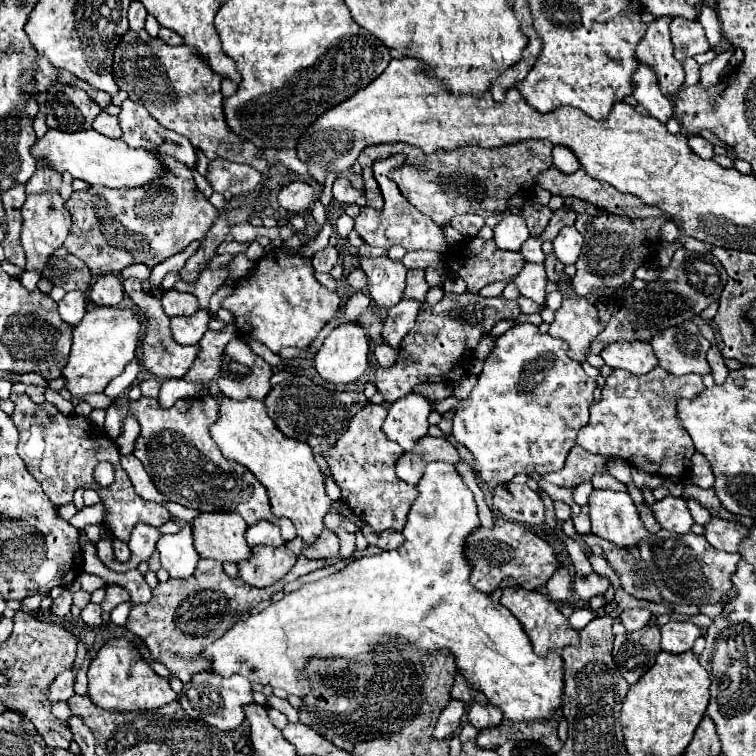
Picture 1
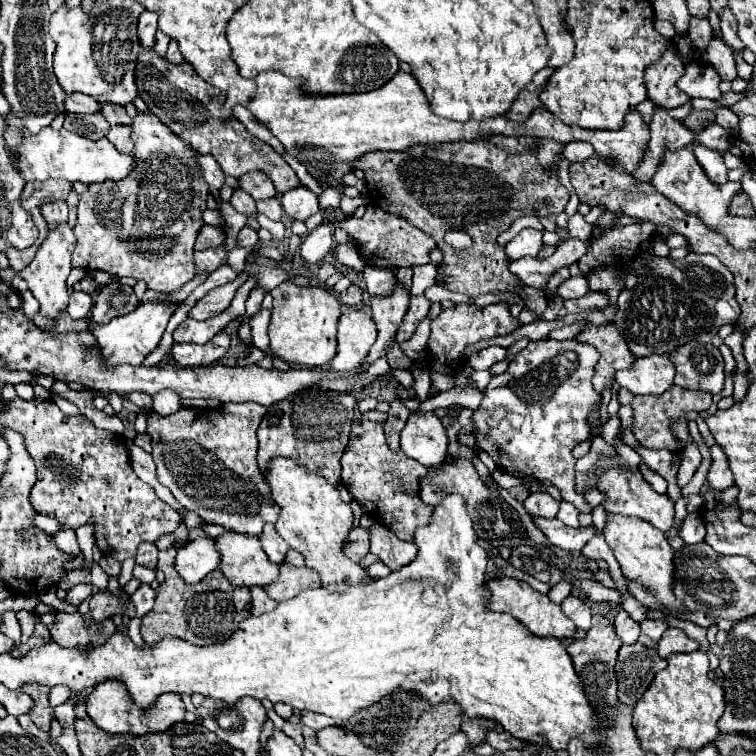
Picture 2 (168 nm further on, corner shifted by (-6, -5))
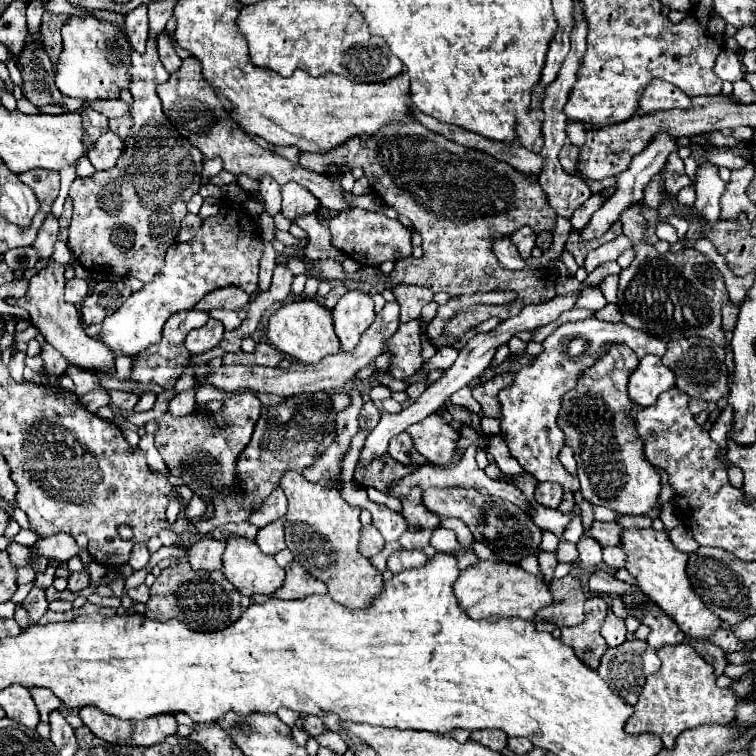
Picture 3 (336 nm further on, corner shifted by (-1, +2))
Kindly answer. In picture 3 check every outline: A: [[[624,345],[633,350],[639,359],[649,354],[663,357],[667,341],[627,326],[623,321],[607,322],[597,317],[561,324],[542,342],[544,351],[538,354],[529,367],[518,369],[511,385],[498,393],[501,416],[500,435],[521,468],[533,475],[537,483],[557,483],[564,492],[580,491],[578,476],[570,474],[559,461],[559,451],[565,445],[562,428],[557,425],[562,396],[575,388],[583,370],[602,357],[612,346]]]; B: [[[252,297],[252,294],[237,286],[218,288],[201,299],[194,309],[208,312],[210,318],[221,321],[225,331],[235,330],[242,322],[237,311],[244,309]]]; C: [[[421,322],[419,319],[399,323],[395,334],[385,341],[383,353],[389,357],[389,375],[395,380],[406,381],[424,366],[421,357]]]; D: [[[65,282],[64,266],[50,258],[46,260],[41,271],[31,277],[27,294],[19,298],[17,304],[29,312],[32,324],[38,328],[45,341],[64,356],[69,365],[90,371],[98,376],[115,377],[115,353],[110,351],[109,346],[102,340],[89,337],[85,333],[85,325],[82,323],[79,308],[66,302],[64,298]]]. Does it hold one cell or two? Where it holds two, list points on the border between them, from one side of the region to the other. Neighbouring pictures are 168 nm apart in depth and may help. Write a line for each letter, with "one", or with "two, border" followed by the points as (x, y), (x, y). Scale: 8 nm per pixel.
A: one
B: two, border (236, 311), (214, 308), (208, 312)
C: one
D: one

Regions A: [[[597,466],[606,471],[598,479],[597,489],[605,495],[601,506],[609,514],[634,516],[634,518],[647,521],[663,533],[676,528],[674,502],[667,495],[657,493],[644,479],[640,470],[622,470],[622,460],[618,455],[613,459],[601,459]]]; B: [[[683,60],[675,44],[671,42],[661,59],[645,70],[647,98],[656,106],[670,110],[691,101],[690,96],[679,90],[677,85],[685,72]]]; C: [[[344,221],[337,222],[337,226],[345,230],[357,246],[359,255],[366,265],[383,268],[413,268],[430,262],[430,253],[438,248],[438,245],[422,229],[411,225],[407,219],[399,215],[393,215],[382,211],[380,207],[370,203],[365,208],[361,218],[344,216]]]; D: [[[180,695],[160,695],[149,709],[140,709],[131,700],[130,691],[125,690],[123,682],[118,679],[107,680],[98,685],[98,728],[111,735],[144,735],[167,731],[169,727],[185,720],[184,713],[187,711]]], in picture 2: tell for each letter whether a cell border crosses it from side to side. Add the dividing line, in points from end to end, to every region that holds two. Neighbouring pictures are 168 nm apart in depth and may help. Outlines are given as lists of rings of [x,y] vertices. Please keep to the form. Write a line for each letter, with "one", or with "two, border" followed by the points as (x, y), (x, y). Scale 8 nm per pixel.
A: one
B: one
C: one
D: one

